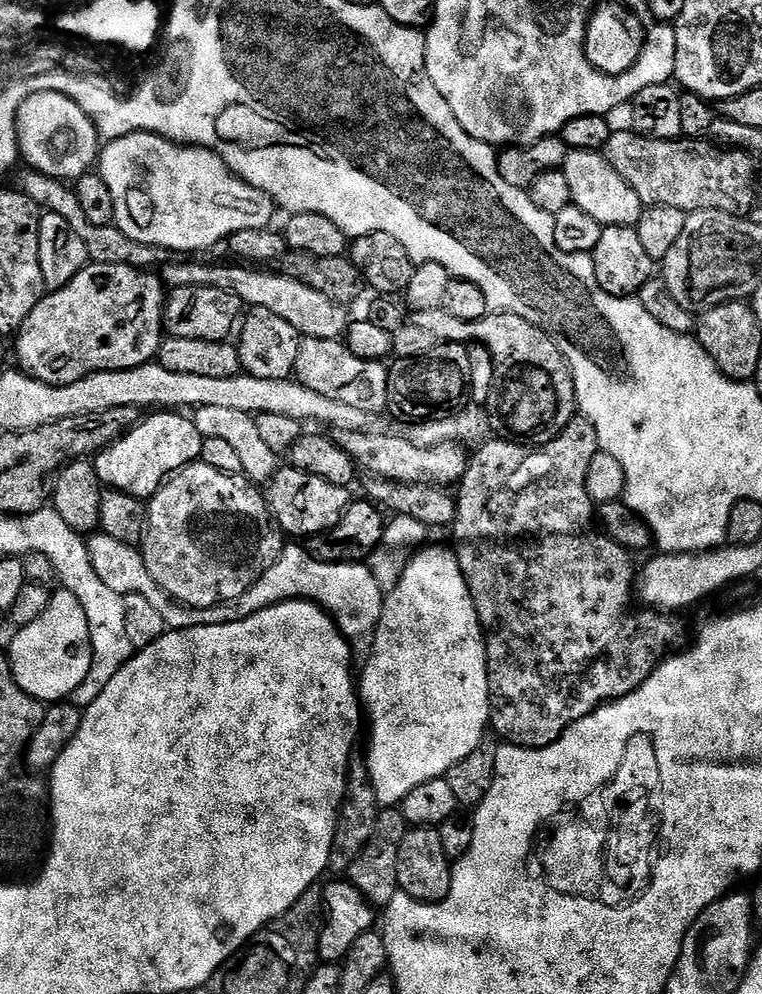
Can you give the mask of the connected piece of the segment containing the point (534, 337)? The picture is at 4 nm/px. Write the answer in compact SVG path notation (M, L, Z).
M442 307L434 310L413 311L411 323L425 328L442 344L483 344L490 350L494 362L492 395L488 398L486 411L492 419L497 437L525 446L549 444L551 440L577 415L576 391L572 373L560 355L556 344L538 326L518 318L518 314L493 311L478 322L466 322L446 314Z

